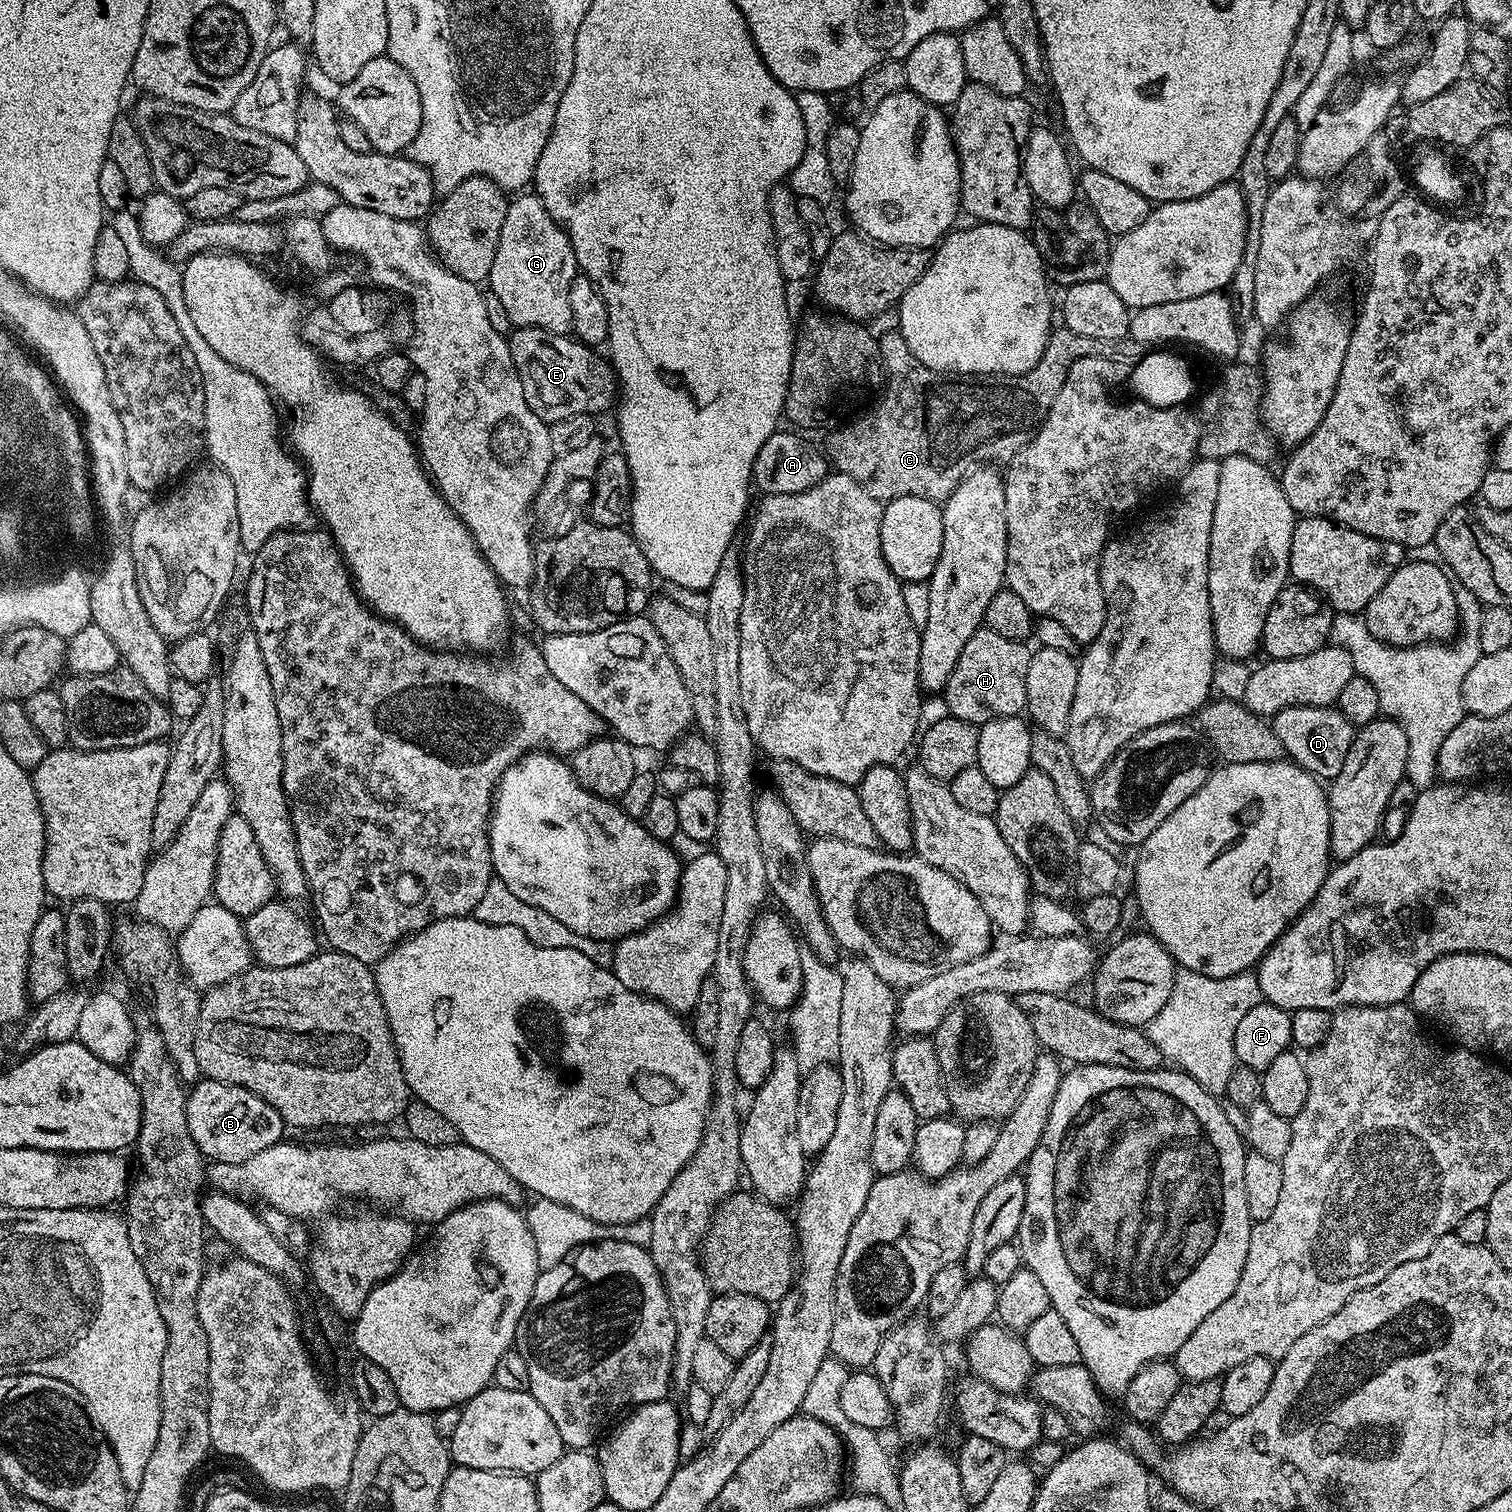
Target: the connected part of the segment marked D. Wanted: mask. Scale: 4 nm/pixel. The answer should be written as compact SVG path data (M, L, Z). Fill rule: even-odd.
M1294 706L1271 717L1270 723L1278 742L1282 742L1287 759L1299 764L1321 781L1330 782L1342 770L1346 754L1350 754L1354 729L1339 708L1329 706Z

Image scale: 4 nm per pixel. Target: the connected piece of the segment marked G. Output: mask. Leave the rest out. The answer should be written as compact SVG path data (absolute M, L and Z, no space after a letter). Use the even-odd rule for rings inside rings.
M528 194L517 195L508 205L486 284L502 302L502 310L510 314L513 326L564 334L572 327L570 286L578 274L574 246L558 222L550 218L539 196L524 195Z

